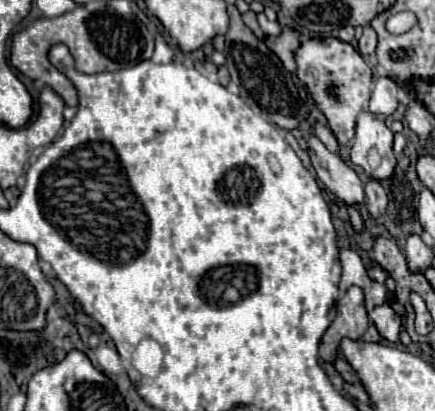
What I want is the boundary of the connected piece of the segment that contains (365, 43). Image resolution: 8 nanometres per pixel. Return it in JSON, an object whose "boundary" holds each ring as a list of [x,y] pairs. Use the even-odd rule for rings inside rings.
{"boundary":[[[365,25],[365,27],[363,27],[363,35],[361,35],[361,39],[359,39],[359,53],[361,53],[363,57],[373,55],[373,53],[375,53],[375,47],[377,47],[377,35],[373,33],[371,25]]]}

